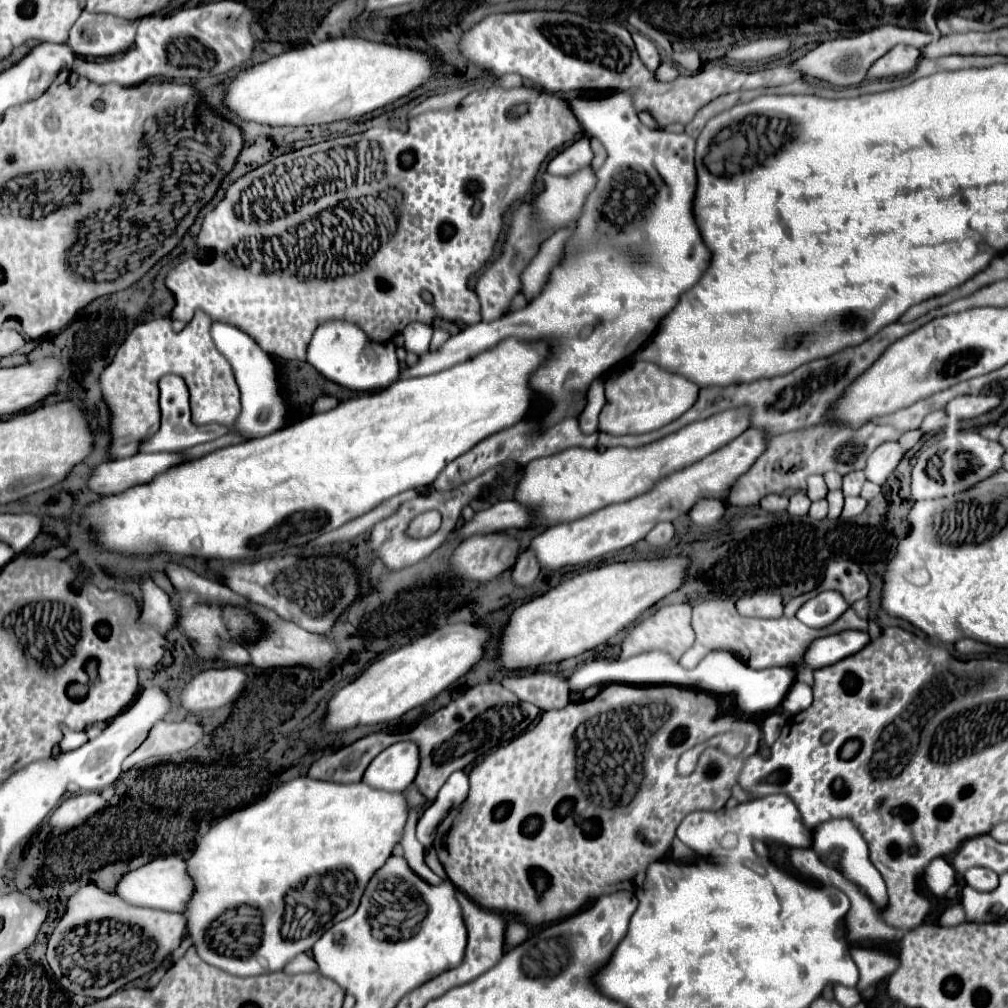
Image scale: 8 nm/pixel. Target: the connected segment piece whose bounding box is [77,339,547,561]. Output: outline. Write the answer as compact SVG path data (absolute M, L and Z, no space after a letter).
M507 339L501 341L501 345L497 345L495 349L489 349L465 363L459 363L451 369L427 375L427 377L413 377L413 379L401 379L397 383L393 383L391 387L377 391L377 393L365 393L347 401L341 401L335 409L323 411L323 413L311 413L291 425L287 425L285 429L279 429L277 433L259 437L259 439L251 439L251 441L243 441L237 445L229 445L223 449L217 449L201 459L191 459L191 461L183 461L179 465L169 467L167 471L159 473L153 481L143 483L143 485L135 485L123 493L115 493L115 495L107 495L101 497L99 501L87 505L77 521L79 527L85 527L87 531L93 533L93 543L107 553L117 553L123 557L155 557L155 555L177 555L177 557L201 557L201 559L223 559L223 561L251 561L251 559L259 559L259 557L271 557L275 553L285 551L287 547L297 547L303 545L311 539L315 539L317 535L323 535L327 531L333 531L337 527L341 527L343 523L359 517L361 513L371 511L373 507L377 507L381 501L403 493L405 489L417 489L421 485L429 485L435 481L435 477L441 473L441 469L453 461L455 457L463 455L469 447L473 447L475 443L479 443L481 439L489 437L491 433L497 433L501 429L507 429L519 421L523 421L523 417L527 417L529 413L529 401L533 397L531 389L529 389L529 373L535 371L541 361L545 359L545 345L535 343L523 343L517 339Z

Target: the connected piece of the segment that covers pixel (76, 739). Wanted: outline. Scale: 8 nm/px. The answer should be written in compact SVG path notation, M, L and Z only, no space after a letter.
M65 729L65 737L63 737L63 741L59 743L59 747L61 747L63 751L69 751L69 749L81 747L85 741L87 741L87 735L85 735L85 733L75 733L75 731Z

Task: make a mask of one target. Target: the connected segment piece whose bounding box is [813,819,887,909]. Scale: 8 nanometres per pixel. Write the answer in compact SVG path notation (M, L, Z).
M831 819L821 823L815 831L813 831L813 843L815 843L815 853L825 859L829 857L829 853L839 851L839 873L849 877L849 881L853 885L857 885L859 889L863 889L877 907L887 907L887 887L885 881L881 877L881 873L875 869L875 865L869 859L869 847L865 837L861 835L861 831L857 829L857 825L851 819Z

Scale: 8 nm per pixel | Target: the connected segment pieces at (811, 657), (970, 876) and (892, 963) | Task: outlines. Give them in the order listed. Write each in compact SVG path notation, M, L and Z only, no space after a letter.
M841 631L837 635L815 639L807 649L805 661L815 671L819 667L833 665L833 661L837 663L843 657L857 653L867 643L869 643L869 635L863 631Z
M983 867L969 869L965 873L965 881L967 881L967 885L971 885L977 891L993 891L999 885L997 873L991 869L983 869Z
M853 947L851 957L855 965L859 967L861 981L857 985L859 991L865 987L873 985L879 979L889 977L897 967L899 967L899 957L885 951L885 949L875 949L875 947Z

